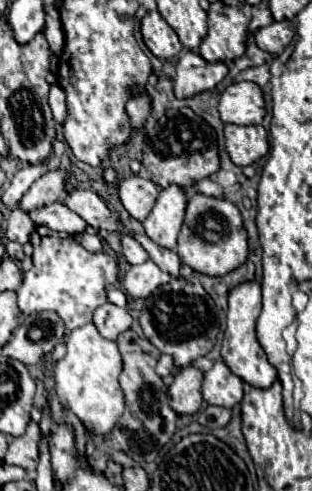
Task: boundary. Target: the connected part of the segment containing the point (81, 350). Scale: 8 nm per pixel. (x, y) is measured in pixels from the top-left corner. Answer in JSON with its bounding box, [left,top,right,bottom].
[55,323,125,435]

